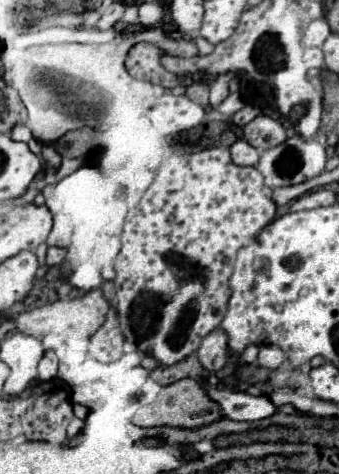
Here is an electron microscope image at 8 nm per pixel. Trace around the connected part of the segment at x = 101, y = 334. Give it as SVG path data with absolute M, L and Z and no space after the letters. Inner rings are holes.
M111 308L105 324L93 334L89 352L93 358L101 362L111 362L121 356L121 344L123 344L123 336L121 336L117 312Z

